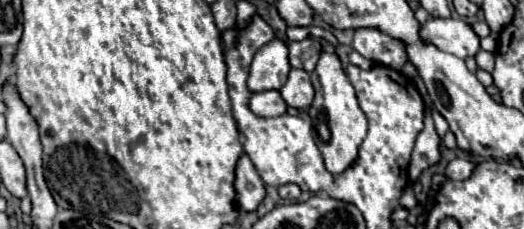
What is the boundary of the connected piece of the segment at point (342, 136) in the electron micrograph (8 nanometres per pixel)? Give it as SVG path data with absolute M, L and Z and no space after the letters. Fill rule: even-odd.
M327 52L321 54L321 58L311 74L311 80L315 86L315 100L309 106L309 116L311 116L317 136L319 136L319 138L315 138L315 144L323 154L325 168L331 174L341 174L357 160L357 150L367 134L367 118L365 118L363 110L359 108L355 90L353 90L351 82L347 80L347 76L341 68L341 62L335 54L327 54Z

